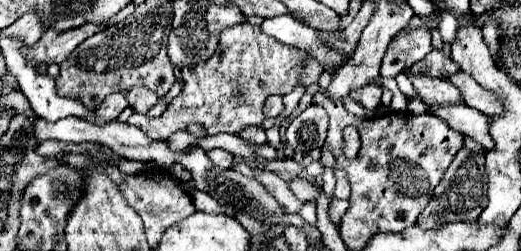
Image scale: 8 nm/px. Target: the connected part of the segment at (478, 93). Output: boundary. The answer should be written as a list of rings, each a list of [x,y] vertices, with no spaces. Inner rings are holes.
[[[457,73],[451,77],[451,81],[453,81],[453,85],[457,85],[461,89],[461,95],[465,97],[465,103],[469,107],[473,107],[489,117],[505,113],[505,107],[503,107],[499,95],[491,89],[477,85],[477,81],[473,77],[469,77],[467,73]]]

